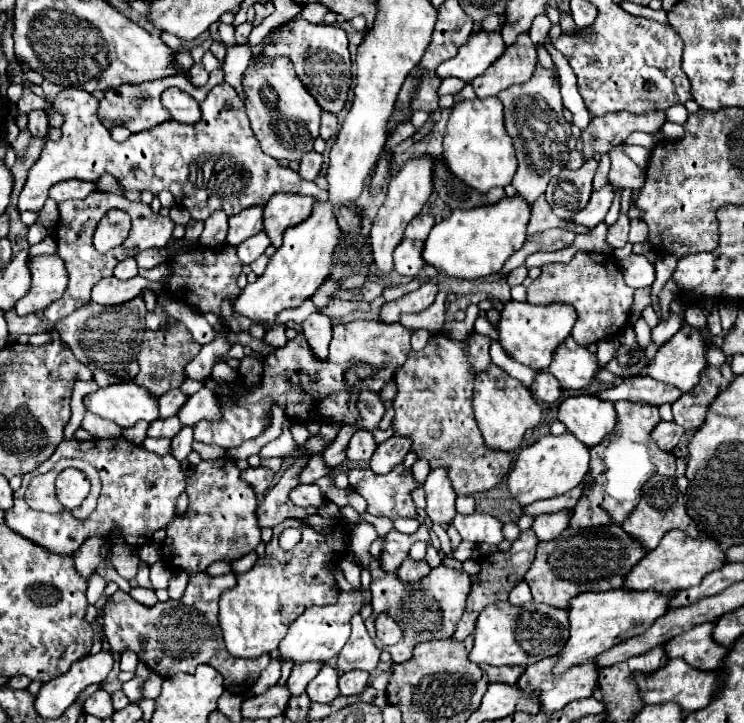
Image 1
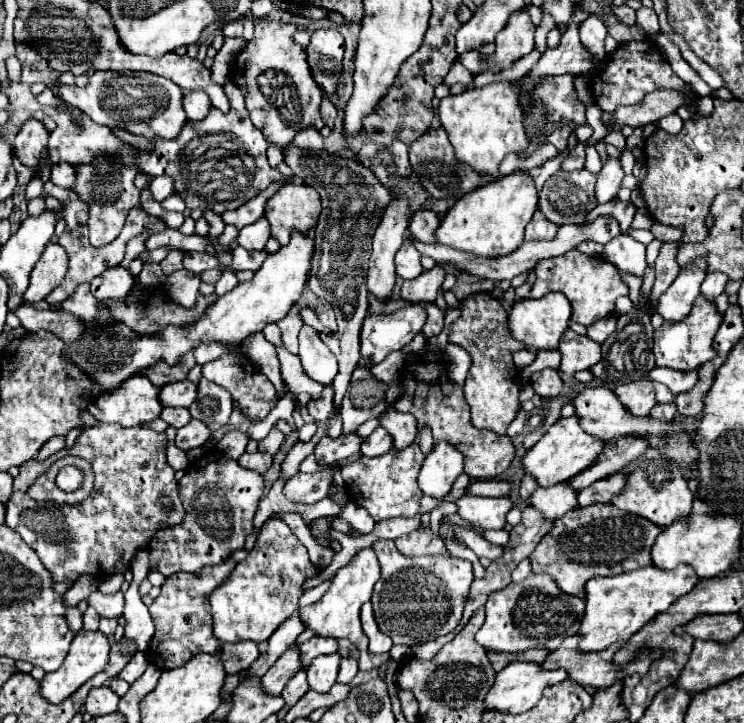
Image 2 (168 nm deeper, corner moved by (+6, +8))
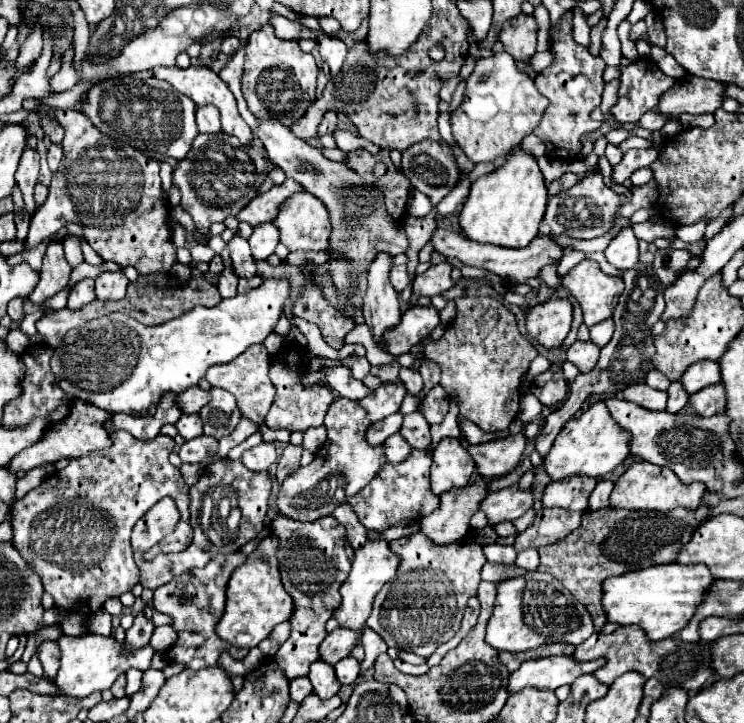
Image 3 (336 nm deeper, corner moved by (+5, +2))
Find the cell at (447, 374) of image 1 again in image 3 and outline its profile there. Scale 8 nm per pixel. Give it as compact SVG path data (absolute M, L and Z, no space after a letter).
M523 432L507 434L505 438L497 438L479 446L469 446L469 454L473 456L477 470L485 478L499 478L509 474L523 458L527 446L527 438Z

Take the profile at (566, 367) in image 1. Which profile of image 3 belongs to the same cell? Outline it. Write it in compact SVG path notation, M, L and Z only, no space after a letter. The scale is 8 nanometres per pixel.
M577 340L577 342L573 342L573 344L569 346L569 350L567 350L567 360L569 360L571 364L575 364L581 372L589 372L589 370L593 370L595 362L599 360L599 346L593 344L591 340L589 340L589 342Z

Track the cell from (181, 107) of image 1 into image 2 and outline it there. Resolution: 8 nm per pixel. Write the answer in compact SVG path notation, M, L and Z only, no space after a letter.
M188 92L182 98L182 106L188 120L202 120L210 110L210 98L204 92Z

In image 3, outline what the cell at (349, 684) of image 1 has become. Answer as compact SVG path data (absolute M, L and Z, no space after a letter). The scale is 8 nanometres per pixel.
M347 656L335 664L335 672L341 684L353 684L359 678L359 662L353 656Z

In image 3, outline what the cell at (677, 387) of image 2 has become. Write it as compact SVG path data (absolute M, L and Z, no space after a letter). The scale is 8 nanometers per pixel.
M703 360L703 362L697 362L695 366L689 366L689 370L687 370L687 374L683 374L681 382L683 382L687 394L695 394L707 386L719 384L721 382L719 362Z

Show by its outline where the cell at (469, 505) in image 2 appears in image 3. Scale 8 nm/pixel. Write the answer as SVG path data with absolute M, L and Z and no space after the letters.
M517 484L489 492L485 502L481 504L481 510L487 514L489 524L499 524L503 520L515 520L523 516L533 506L533 494L531 488L521 490Z

